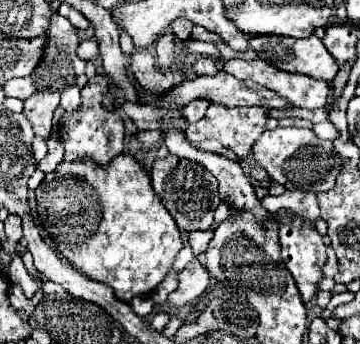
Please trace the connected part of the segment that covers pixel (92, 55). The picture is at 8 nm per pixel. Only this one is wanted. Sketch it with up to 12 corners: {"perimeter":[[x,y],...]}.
{"perimeter":[[95,37],[83,41],[77,55],[85,61],[95,61],[101,55]]}

